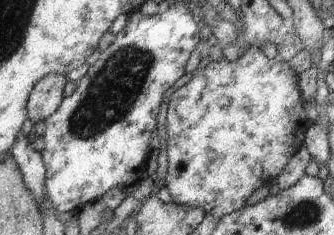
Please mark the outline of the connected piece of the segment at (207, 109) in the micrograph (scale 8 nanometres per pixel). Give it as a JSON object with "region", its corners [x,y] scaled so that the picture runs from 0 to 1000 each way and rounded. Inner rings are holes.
{"region":[[[725,196],[725,230],[683,264],[665,238],[647,264],[626,260],[611,289],[590,289],[575,315],[575,332],[542,374],[521,387],[503,417],[503,477],[497,485],[497,668],[503,723],[497,723],[497,774],[491,791],[509,821],[509,860],[527,872],[548,872],[572,885],[599,885],[641,923],[665,923],[677,911],[692,911],[716,894],[734,872],[740,847],[754,817],[763,817],[784,787],[802,783],[820,753],[841,740],[844,715],[868,685],[868,672],[892,643],[892,630],[907,613],[910,570],[931,536],[931,519],[913,498],[907,468],[907,417],[895,400],[889,374],[889,323],[862,285],[859,264],[832,260],[826,247],[805,255],[772,200]]]}

